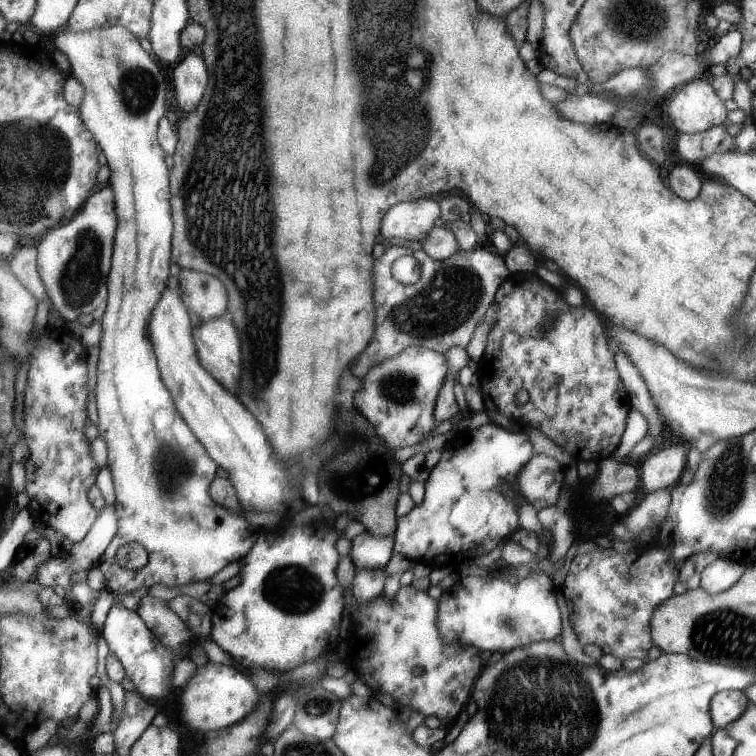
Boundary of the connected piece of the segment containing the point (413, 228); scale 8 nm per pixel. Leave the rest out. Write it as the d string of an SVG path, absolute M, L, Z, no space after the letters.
M434 198L404 201L386 212L386 220L382 220L382 236L422 242L433 230L436 218L440 218L440 204Z

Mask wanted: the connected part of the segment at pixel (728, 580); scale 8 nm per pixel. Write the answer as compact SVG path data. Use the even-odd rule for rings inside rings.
M719 557L704 568L701 574L700 587L706 592L717 595L728 590L737 580L740 580L746 570L744 563L734 559Z

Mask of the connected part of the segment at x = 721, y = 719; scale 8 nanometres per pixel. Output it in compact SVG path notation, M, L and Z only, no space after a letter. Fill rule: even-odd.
M718 691L709 708L716 729L726 728L733 720L743 719L749 704L749 698L744 691Z

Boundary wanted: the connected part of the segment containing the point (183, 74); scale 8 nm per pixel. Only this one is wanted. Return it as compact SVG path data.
M198 54L184 56L172 76L172 88L176 90L176 102L184 112L190 112L198 106L206 82L208 82L208 64Z

